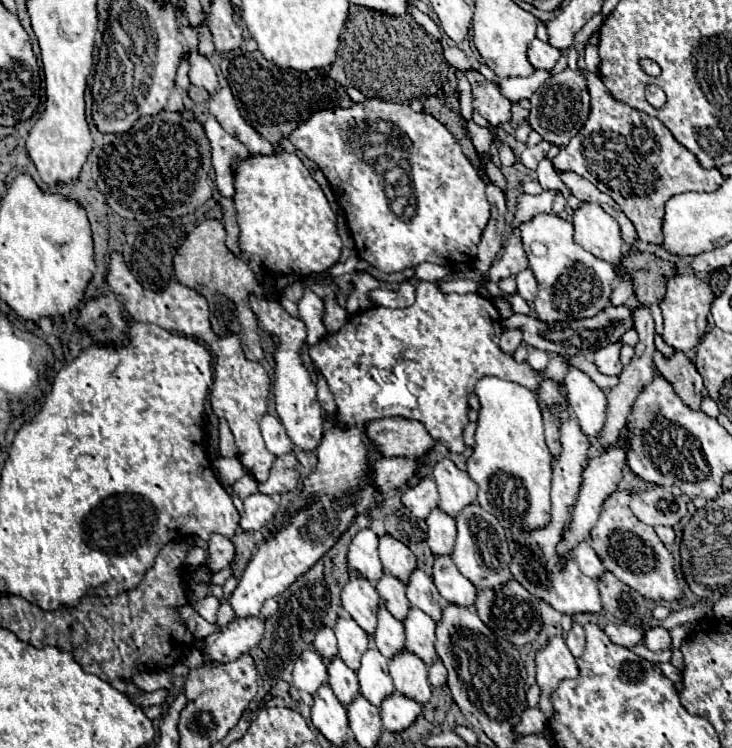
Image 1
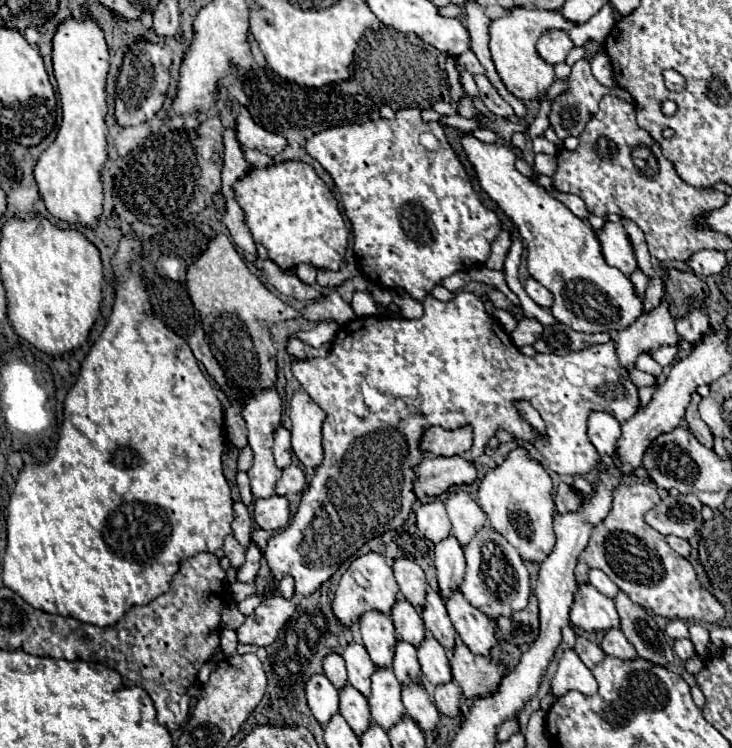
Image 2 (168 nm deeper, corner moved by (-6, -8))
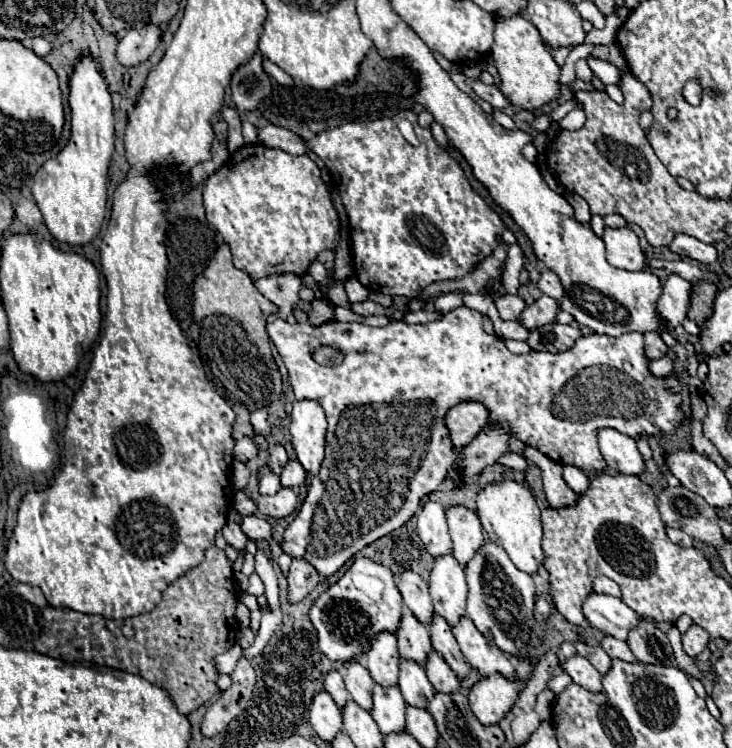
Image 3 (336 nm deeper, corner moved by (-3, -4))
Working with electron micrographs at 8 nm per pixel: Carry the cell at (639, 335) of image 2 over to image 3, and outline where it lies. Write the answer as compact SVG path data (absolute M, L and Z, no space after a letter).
M670 274L664 292L658 300L658 312L664 320L666 330L674 330L678 324L682 324L688 308L690 308L690 294L692 294L692 282L684 280L678 274Z

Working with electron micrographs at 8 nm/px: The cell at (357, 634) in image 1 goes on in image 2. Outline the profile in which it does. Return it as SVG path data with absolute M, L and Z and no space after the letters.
M349 642L341 654L347 664L349 672L349 684L355 686L363 696L371 692L371 674L375 670L375 664L371 664L371 658L367 656L367 650L363 644Z

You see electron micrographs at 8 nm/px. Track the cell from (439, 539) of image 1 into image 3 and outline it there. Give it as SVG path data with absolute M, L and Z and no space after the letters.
M440 556L434 562L430 574L430 596L434 602L434 612L442 616L450 626L466 614L466 594L468 586L464 580L464 568L454 556Z

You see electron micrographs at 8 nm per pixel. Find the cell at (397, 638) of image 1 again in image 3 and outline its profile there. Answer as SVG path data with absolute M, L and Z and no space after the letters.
M412 660L400 662L398 688L400 688L406 704L416 706L416 708L426 708L428 702L432 700L432 696L436 694L434 686L426 678L426 670Z

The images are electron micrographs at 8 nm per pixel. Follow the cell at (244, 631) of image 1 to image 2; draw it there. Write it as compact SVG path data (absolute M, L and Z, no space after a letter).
M283 596L265 598L251 616L237 628L237 638L241 644L255 644L255 646L269 646L275 642L277 632L281 626L291 618L295 612L295 604L285 600Z

